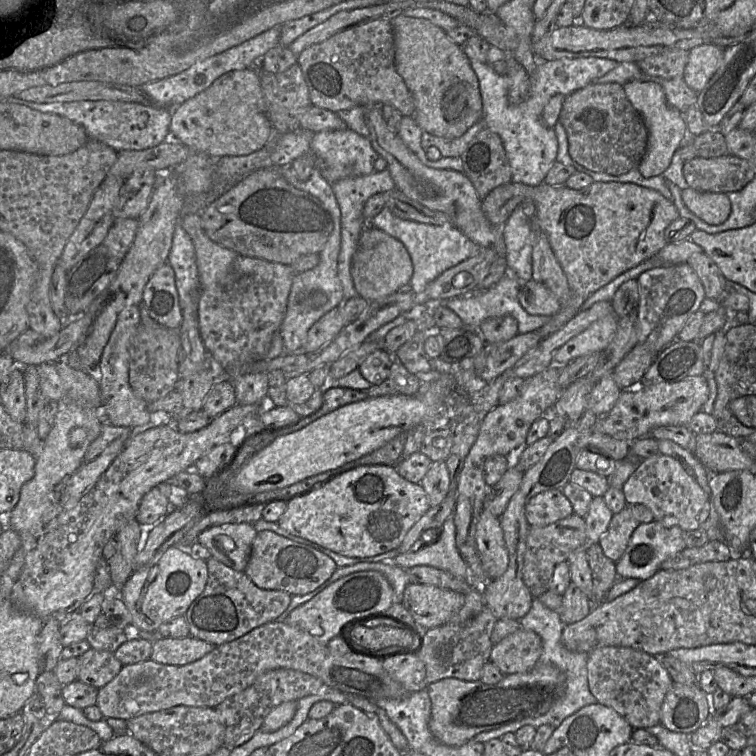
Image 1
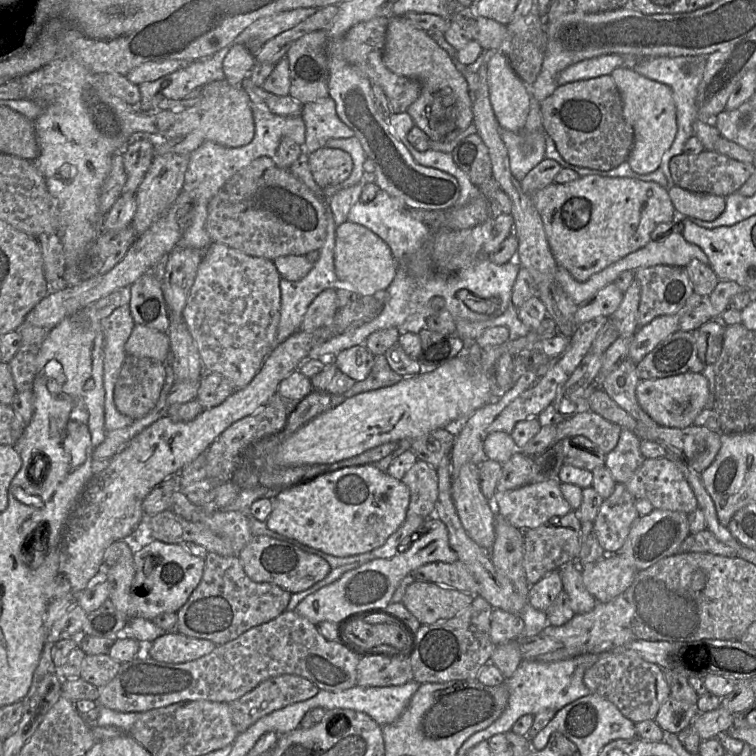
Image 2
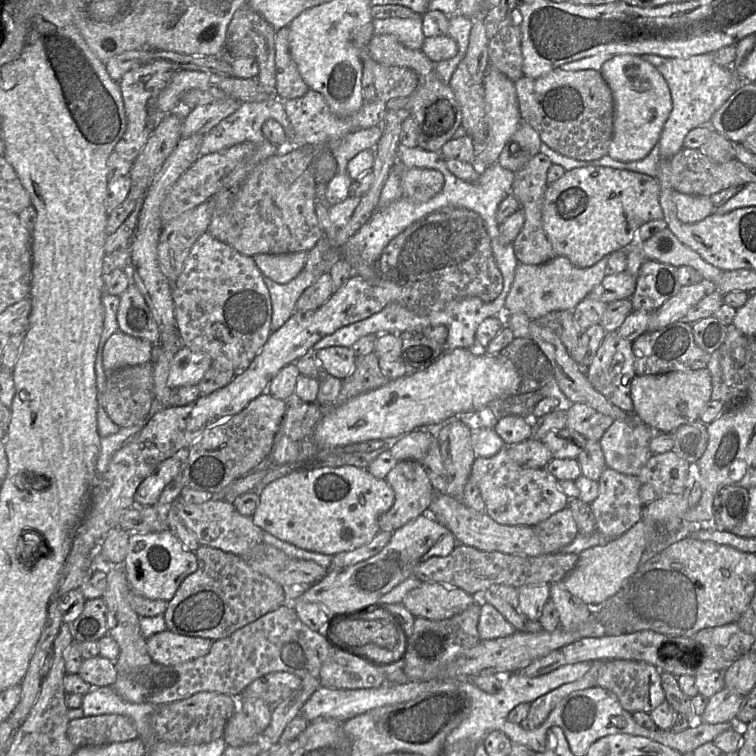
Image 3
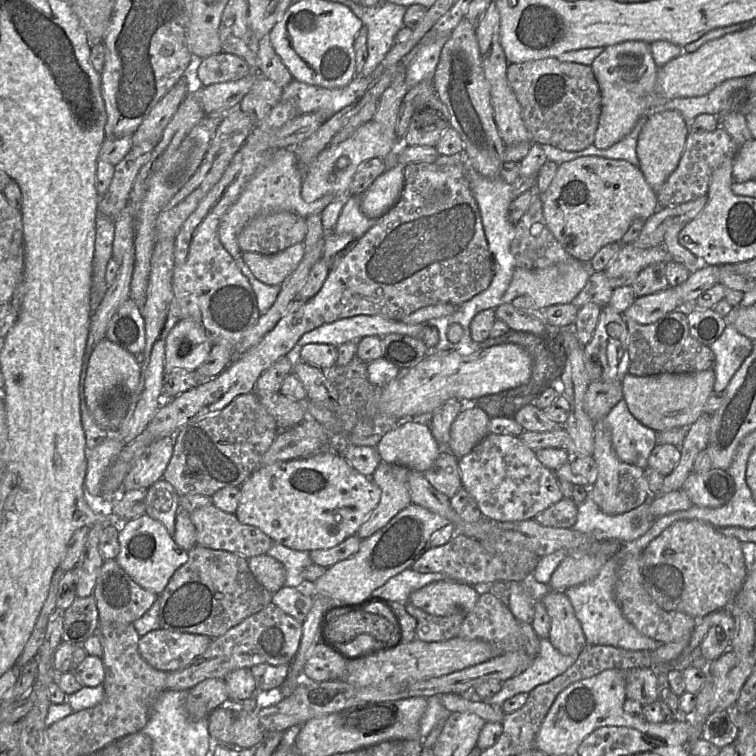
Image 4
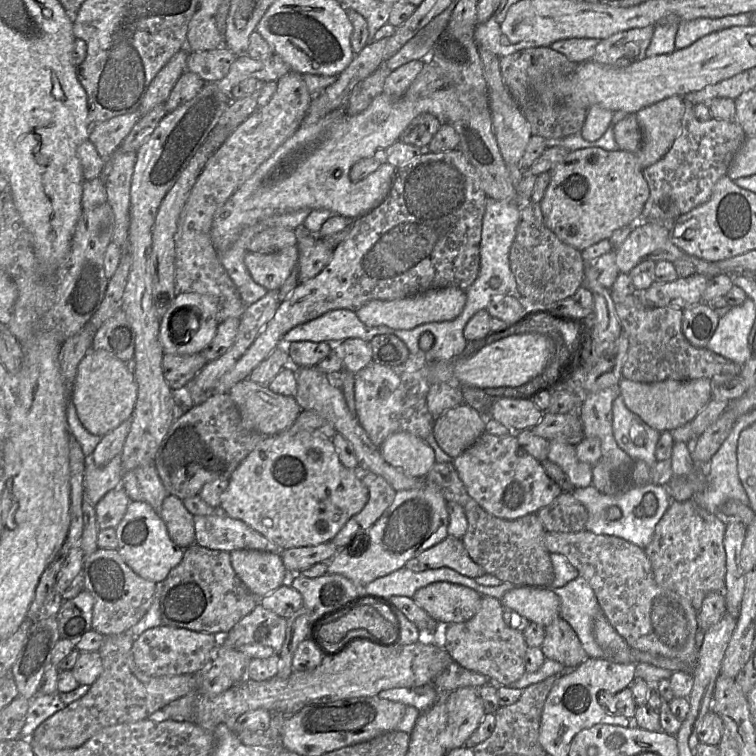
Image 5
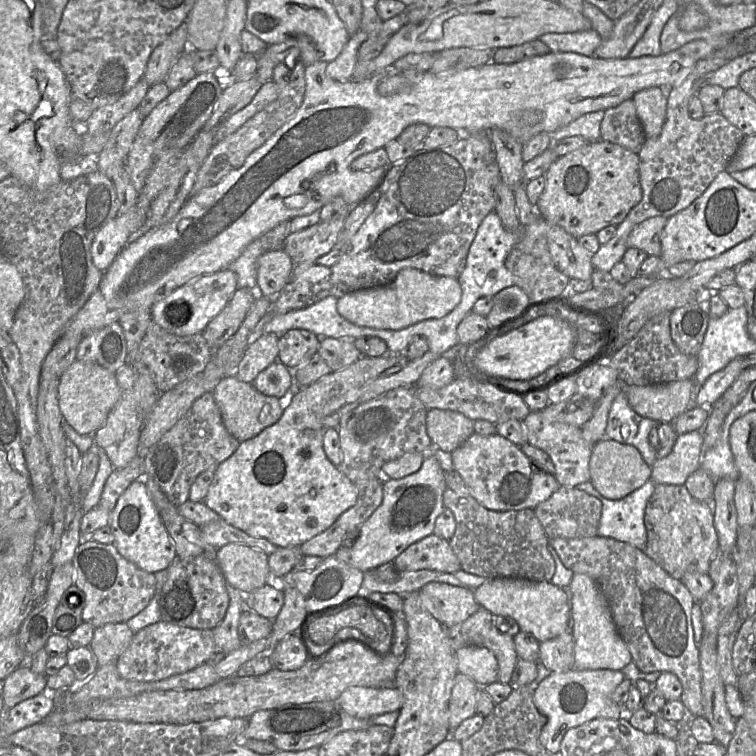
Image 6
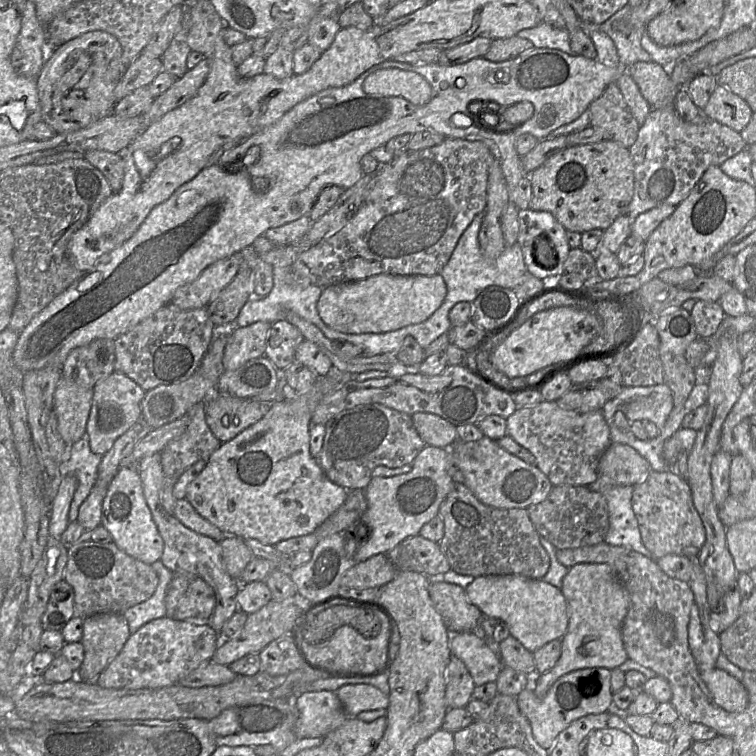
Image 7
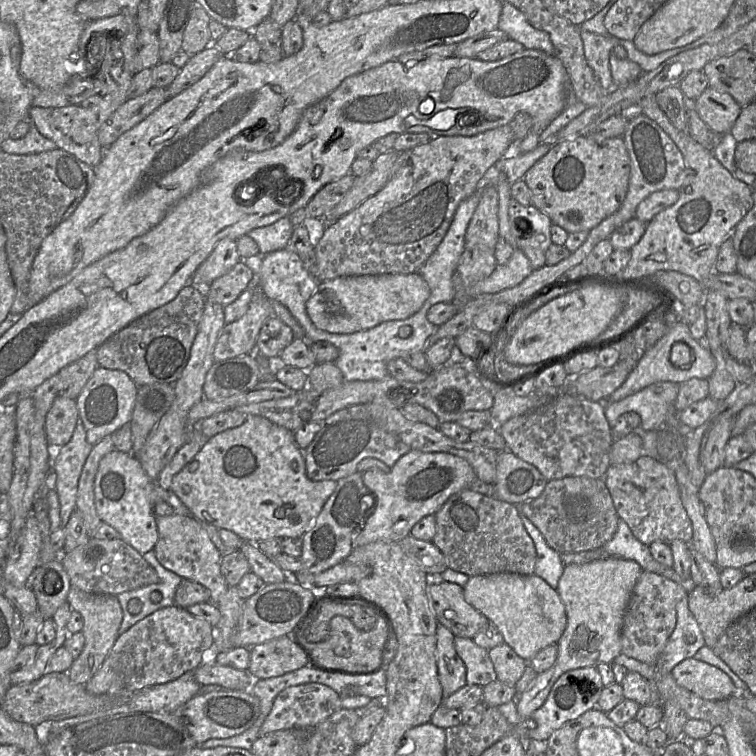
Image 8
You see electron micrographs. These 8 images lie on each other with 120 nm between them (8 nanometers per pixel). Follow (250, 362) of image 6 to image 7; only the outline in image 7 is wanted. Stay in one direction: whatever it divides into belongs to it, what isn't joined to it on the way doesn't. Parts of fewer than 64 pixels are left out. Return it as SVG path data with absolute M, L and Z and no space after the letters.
M258 321L234 328L228 335L223 354L225 370L235 370L247 361L264 356L271 324Z

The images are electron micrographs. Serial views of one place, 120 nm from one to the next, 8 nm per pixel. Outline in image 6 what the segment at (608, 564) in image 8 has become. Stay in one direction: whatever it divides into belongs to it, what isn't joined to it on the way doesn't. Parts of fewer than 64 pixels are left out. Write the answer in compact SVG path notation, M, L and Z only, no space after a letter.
M574 574L569 584L570 632L575 642L574 665L577 670L622 670L632 656L620 636L608 603L597 584L585 574Z

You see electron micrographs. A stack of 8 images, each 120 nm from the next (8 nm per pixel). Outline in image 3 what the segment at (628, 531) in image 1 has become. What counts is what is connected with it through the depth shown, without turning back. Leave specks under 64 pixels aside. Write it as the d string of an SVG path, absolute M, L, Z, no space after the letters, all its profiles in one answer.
M605 468L598 480L598 495L590 504L596 521L596 531L611 540L625 534L641 519L644 504L639 497L640 485L637 476Z

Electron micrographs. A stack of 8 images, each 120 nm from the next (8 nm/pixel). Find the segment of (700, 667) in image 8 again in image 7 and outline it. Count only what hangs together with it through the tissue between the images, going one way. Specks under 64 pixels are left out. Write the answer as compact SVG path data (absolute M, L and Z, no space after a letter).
M715 667L700 673L715 703L727 712L741 712L748 705L748 693L740 681Z

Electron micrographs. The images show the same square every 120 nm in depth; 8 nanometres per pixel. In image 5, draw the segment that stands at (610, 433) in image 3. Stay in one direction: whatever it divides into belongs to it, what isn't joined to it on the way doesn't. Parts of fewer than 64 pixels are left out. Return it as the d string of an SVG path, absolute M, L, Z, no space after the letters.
M621 395L613 401L612 431L619 448L634 461L642 460L649 466L656 462L655 447L660 433L630 411Z

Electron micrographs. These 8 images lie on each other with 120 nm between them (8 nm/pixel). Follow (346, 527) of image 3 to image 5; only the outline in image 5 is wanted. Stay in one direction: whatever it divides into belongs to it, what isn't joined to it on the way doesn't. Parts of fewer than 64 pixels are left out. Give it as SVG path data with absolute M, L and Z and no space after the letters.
M286 430L264 437L241 462L221 496L220 511L286 550L330 542L347 521L365 507L368 498L368 489L361 476L341 464L331 439L315 437L304 431L289 434Z

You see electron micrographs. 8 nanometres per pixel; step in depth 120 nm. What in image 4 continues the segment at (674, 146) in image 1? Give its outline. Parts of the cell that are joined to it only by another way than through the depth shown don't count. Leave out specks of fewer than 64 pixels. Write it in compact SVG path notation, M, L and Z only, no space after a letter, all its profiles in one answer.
M626 41L605 47L593 61L591 69L599 85L602 104L593 145L608 149L629 135L637 122L657 105L659 67L654 62L649 43Z

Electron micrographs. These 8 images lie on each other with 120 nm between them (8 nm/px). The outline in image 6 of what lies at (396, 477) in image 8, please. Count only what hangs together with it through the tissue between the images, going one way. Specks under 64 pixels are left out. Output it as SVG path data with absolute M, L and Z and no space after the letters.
M427 453L421 468L406 477L383 482L381 505L363 523L352 541L346 542L335 557L363 573L393 563L408 546L433 534L435 520L444 511L445 472L436 457Z

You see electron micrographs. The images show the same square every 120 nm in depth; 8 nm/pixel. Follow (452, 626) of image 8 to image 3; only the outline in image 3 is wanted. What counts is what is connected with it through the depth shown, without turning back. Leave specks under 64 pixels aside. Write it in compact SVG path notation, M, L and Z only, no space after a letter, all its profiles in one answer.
M424 582L406 594L402 604L415 617L446 620L463 612L478 601L478 597L455 586L438 582Z

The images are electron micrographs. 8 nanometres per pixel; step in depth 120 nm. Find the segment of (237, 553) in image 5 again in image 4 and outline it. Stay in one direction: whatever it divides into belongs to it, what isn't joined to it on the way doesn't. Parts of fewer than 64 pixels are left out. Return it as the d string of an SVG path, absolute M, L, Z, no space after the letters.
M260 555L249 558L248 566L257 582L272 594L285 586L286 570L273 557Z

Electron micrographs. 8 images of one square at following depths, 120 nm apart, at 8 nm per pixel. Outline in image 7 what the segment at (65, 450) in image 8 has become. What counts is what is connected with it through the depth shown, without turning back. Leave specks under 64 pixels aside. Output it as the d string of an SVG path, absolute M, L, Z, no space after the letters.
M85 433L70 446L70 458L58 465L62 477L73 475L78 480L69 510L69 521L76 521L81 504L91 493L97 478L102 455L92 452L88 434Z

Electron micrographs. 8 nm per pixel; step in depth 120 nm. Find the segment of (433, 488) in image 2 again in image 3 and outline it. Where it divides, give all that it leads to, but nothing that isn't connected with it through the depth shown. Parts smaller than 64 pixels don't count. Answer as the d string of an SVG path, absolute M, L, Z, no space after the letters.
M399 461L385 481L393 489L393 506L379 517L381 532L394 532L427 513L434 495L431 481L420 461Z

